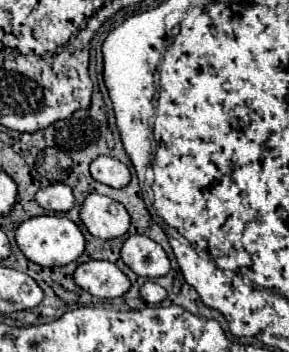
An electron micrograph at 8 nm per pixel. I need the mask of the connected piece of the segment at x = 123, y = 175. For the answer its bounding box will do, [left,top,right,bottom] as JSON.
[90,156,130,188]

